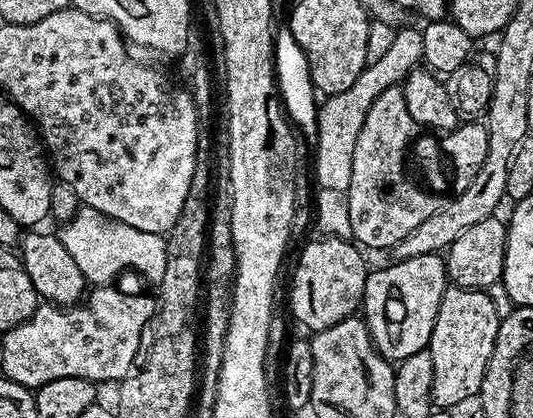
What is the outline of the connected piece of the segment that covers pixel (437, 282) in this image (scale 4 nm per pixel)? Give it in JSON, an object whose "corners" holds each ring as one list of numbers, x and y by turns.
{"corners":[[436,252,407,260,394,260,387,268,378,268,375,272,373,269,367,275,360,316,366,321,366,329,370,331,372,342,383,358,400,362,429,349,432,326,447,286,446,261]]}

